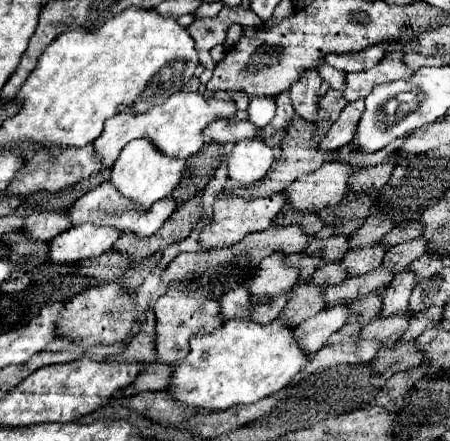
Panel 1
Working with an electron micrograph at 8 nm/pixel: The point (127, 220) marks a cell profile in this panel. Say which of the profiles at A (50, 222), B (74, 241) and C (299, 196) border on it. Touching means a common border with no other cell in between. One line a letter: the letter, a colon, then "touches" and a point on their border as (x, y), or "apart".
A: touches (69, 218)
B: touches (97, 226)
C: apart

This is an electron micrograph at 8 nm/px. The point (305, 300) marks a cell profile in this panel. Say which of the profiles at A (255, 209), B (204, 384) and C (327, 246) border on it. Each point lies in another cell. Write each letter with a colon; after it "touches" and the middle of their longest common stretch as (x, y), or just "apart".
A: apart
B: touches (285, 323)
C: apart

